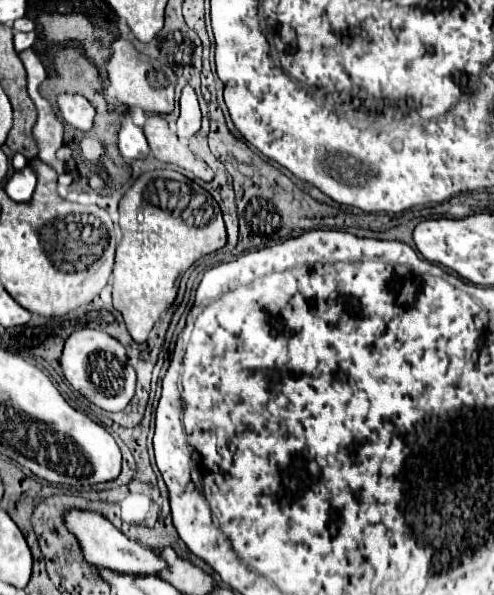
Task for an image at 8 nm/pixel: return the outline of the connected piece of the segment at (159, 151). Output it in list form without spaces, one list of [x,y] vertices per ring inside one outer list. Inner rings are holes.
[[[150,115],[144,125],[144,135],[156,159],[164,163],[174,163],[186,171],[192,171],[202,181],[214,179],[214,171],[202,159],[198,159],[186,145],[178,141],[178,137],[170,131],[168,121],[164,117]]]

